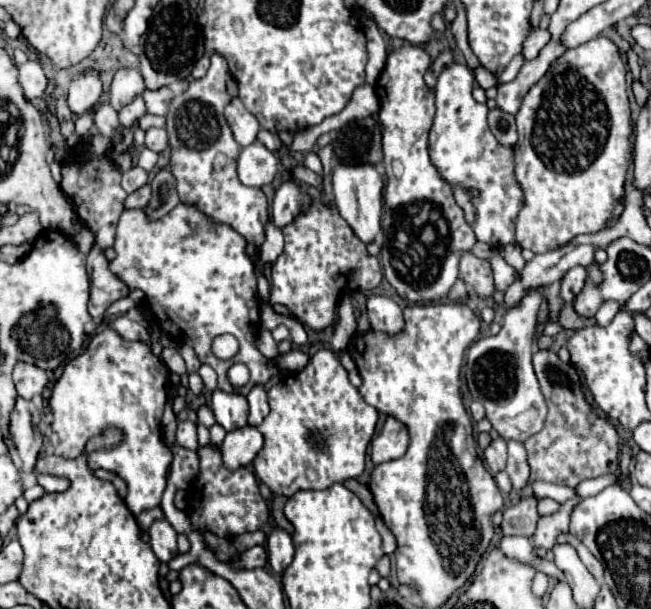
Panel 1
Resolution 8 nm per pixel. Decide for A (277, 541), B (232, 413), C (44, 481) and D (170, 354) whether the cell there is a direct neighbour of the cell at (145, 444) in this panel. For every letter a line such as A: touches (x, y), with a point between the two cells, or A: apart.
A: apart
B: apart
C: apart
D: touches (165, 364)

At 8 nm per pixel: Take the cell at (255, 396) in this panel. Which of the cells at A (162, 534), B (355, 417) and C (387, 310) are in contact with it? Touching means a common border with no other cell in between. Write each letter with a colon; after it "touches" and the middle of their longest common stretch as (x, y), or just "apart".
A: apart
B: touches (268, 405)
C: apart

